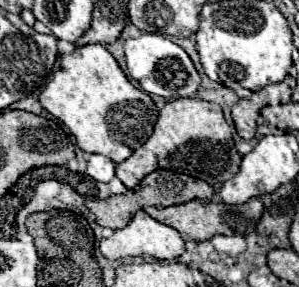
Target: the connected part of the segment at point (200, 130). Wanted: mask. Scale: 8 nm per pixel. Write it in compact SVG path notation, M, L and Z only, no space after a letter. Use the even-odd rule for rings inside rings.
M174 99L168 101L166 107L160 111L158 121L154 125L154 133L150 135L150 139L138 149L134 151L134 155L130 155L130 159L126 159L126 163L118 163L116 165L116 177L128 187L136 187L148 173L160 169L172 169L178 173L186 173L190 177L202 179L212 187L218 187L222 183L226 183L228 179L232 179L238 173L240 167L240 153L236 151L236 145L232 141L232 133L230 127L222 115L222 107L216 103L208 103L208 101L200 101L200 99Z

